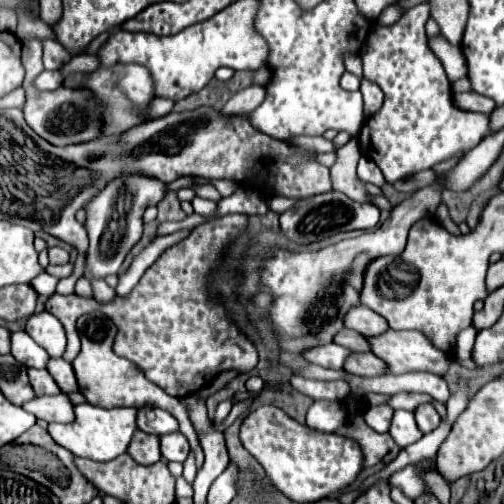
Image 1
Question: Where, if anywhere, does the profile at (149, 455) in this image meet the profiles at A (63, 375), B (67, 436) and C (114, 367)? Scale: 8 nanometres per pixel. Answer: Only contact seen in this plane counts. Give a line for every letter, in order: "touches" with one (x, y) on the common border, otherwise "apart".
A: apart
B: touches (130, 440)
C: apart

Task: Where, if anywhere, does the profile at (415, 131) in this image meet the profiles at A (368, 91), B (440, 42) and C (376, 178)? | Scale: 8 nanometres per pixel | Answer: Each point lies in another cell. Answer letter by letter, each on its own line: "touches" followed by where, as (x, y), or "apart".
A: touches (381, 90)
B: touches (439, 60)
C: touches (376, 165)

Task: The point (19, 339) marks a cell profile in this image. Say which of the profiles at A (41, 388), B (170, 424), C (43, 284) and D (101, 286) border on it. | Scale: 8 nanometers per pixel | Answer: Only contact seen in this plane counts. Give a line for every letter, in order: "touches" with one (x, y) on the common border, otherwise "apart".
A: touches (37, 367)
B: apart
C: apart
D: apart

